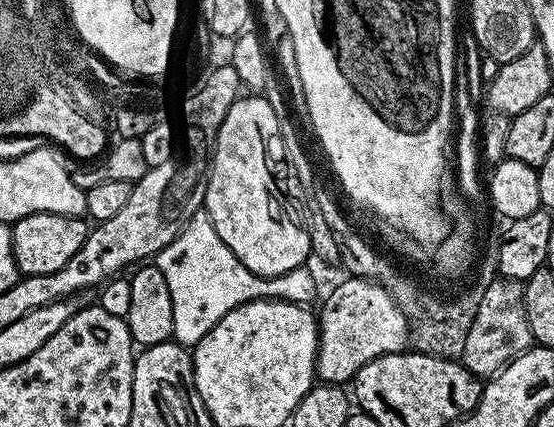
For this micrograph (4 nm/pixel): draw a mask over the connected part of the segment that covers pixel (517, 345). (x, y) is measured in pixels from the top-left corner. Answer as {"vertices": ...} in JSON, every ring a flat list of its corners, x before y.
{"vertices":[[498,279,489,287,482,296,481,305,477,307,476,318,469,327,469,333,465,338,465,347,461,356,461,364,470,371,474,377,490,379,496,377,503,368,513,359,517,359,526,349,532,348,531,328,523,302,524,282]]}

